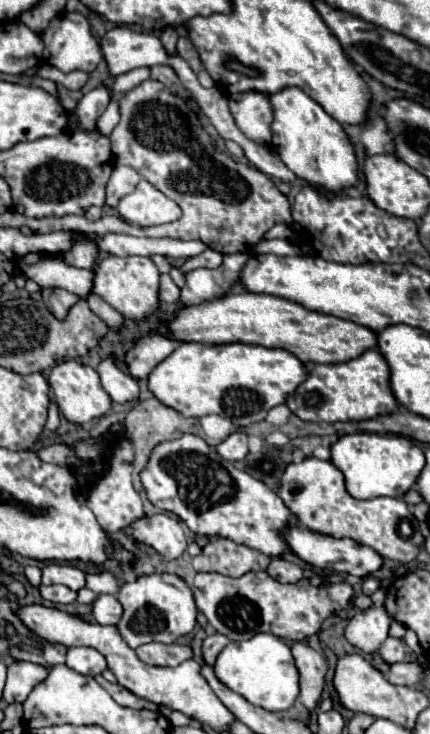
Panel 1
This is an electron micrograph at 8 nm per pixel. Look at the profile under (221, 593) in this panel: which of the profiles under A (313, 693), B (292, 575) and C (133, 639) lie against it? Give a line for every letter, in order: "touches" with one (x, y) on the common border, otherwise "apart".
A: touches (297, 641)
B: touches (281, 581)
C: touches (194, 601)

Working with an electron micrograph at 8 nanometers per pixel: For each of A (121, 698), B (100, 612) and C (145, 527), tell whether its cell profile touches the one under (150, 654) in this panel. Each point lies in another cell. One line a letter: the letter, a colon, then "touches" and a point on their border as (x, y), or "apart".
A: apart
B: apart
C: apart

